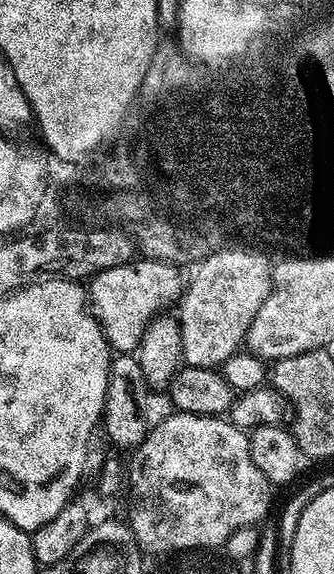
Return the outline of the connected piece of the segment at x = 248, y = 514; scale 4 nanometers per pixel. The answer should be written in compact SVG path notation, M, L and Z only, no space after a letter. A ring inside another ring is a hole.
M170 412L170 417L165 417L157 426L150 428L145 434L143 443L139 448L132 450L131 457L133 462L129 465L129 483L127 489L135 493L135 521L137 537L144 542L144 545L153 549L167 549L170 546L204 544L208 540L217 541L220 535L224 536L228 533L228 529L247 528L256 526L258 523L264 522L270 515L269 513L269 492L271 486L269 480L263 475L263 471L259 471L259 467L255 467L254 461L251 460L251 451L249 450L249 439L246 430L237 429L233 422L220 417L204 417L203 415L195 415L194 413Z

